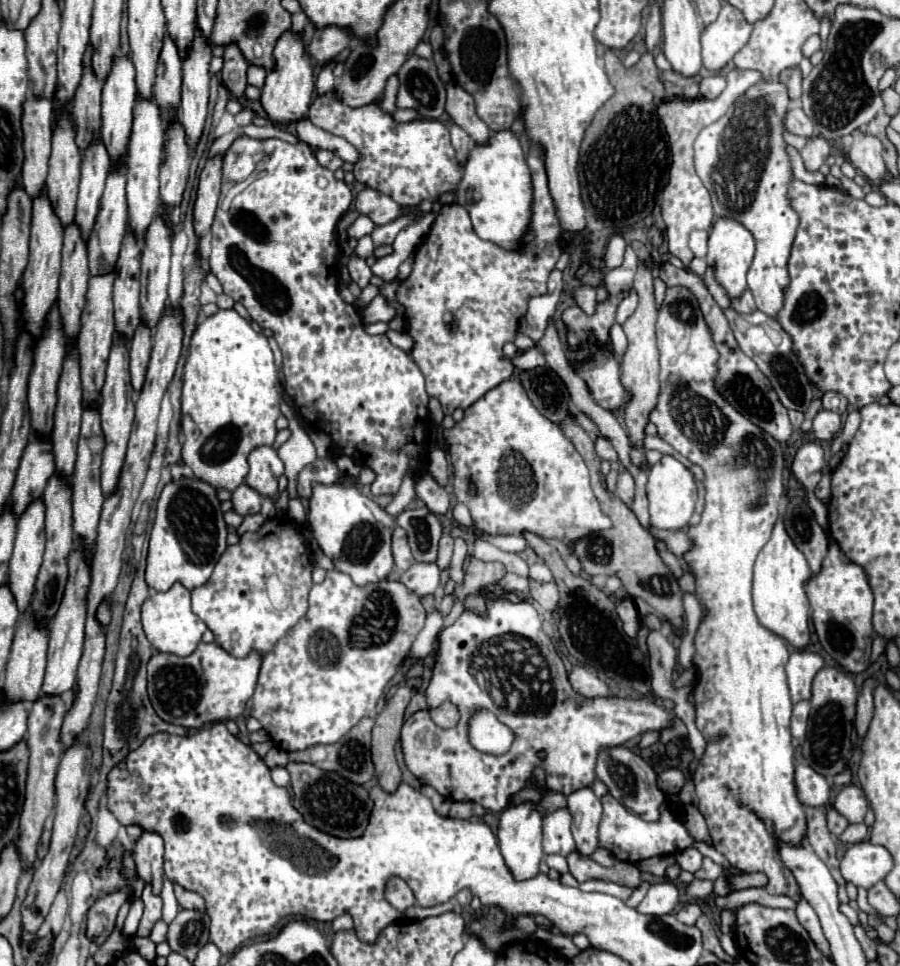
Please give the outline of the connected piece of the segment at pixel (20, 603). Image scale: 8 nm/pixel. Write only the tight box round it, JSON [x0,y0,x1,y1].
[9,499,45,613]

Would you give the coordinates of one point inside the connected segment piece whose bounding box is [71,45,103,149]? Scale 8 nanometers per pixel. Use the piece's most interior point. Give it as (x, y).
(86, 108)

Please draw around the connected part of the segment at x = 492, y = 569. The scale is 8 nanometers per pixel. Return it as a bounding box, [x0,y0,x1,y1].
[445,559,505,627]

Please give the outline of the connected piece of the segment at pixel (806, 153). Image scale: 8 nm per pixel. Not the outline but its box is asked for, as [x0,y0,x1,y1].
[799,137,831,171]

